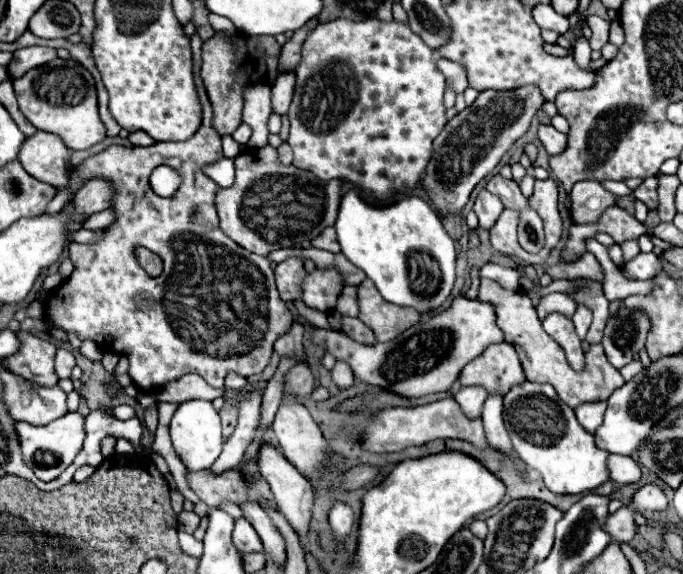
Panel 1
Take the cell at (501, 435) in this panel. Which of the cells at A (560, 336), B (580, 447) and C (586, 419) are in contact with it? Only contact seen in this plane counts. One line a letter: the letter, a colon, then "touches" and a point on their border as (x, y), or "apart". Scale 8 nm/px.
A: apart
B: touches (505, 426)
C: apart

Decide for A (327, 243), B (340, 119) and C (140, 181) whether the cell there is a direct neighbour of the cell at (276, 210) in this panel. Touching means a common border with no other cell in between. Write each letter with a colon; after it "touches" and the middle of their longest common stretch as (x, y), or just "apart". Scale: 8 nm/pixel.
A: touches (322, 231)
B: touches (316, 175)
C: touches (238, 243)

